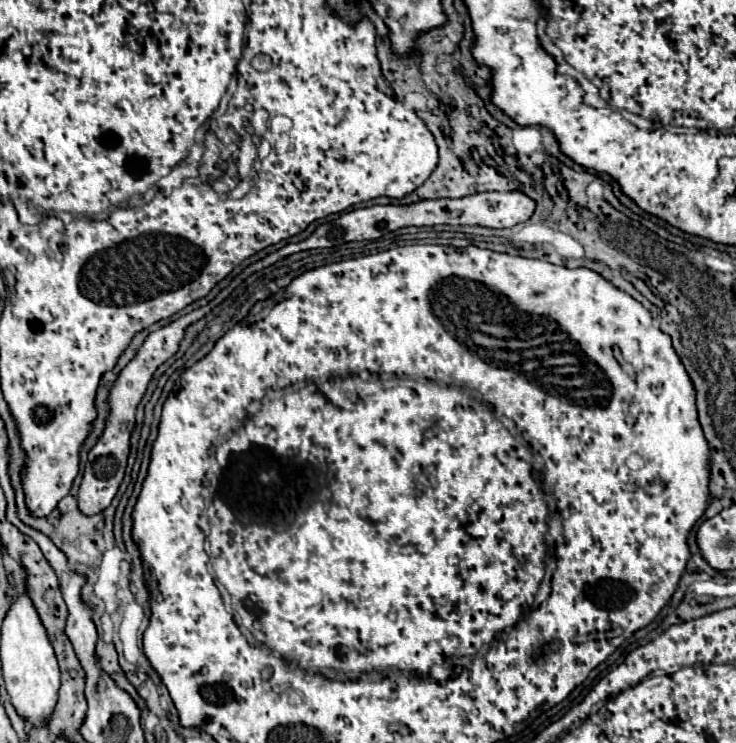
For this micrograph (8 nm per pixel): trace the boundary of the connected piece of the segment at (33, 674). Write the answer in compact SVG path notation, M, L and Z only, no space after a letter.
M15 569L9 575L9 583L11 583L9 595L13 597L13 605L1 629L1 661L3 661L5 687L15 711L25 721L39 727L51 719L61 679L59 679L59 665L53 647L47 639L45 627L41 625L31 599L25 595L25 577L27 573L23 569Z

